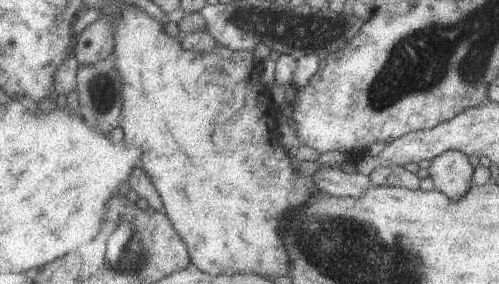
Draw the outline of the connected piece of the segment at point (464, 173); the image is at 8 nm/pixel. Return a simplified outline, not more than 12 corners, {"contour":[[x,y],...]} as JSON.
{"contour":[[459,151],[424,173],[453,202],[469,193],[476,162]]}

